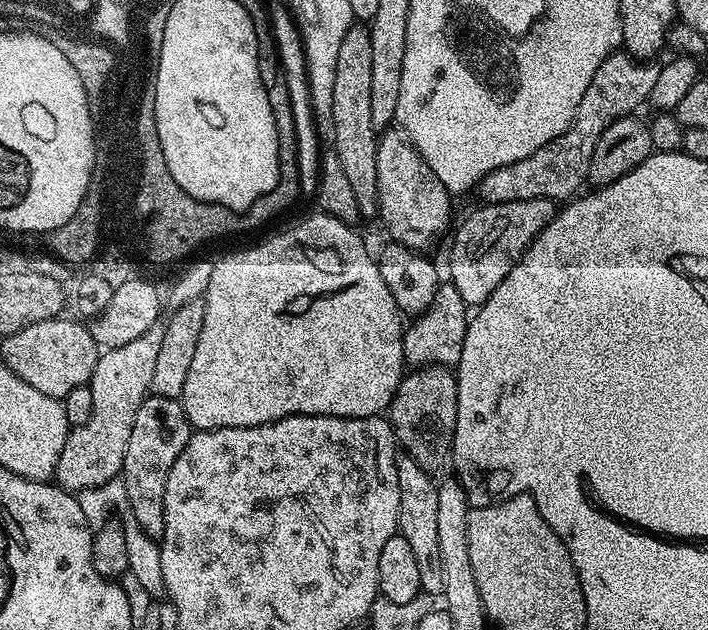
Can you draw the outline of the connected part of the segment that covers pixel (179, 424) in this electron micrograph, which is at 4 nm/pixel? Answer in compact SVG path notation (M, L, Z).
M149 394L145 396L142 406L138 406L134 427L130 430L130 442L126 446L122 477L126 484L130 511L132 510L131 519L148 537L159 538L164 534L166 478L193 431L184 407L175 396Z

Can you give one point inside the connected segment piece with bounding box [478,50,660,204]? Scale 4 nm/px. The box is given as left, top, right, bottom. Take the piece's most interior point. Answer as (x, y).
(622, 85)

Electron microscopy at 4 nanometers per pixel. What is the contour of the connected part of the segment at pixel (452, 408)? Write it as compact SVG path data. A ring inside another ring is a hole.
M416 366L400 381L386 416L403 455L418 462L422 470L436 474L449 463L458 418L457 398L456 373L451 367Z

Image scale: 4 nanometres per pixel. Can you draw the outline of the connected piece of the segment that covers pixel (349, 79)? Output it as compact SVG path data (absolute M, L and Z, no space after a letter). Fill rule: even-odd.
M367 27L349 28L346 38L342 38L342 46L338 48L338 66L334 66L334 106L330 121L331 151L336 153L338 162L342 162L342 171L354 190L354 198L358 198L358 210L364 218L375 217L380 211L378 130L370 111L372 51Z

